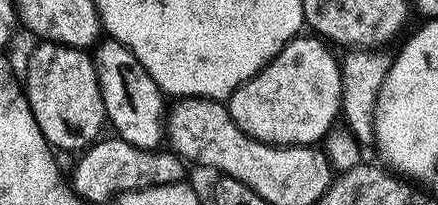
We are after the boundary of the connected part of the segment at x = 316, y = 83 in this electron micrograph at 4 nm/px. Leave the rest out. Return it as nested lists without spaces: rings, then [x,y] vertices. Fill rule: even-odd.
[[[295,35],[287,45],[275,55],[270,62],[264,66],[259,73],[252,79],[248,79],[233,95],[228,99],[228,108],[232,119],[236,123],[236,127],[240,127],[240,131],[244,131],[252,139],[262,141],[266,145],[308,145],[313,146],[315,143],[321,142],[323,138],[330,132],[329,129],[333,127],[334,120],[338,121],[342,111],[342,67],[339,58],[334,58],[335,50],[323,38],[317,35]]]

